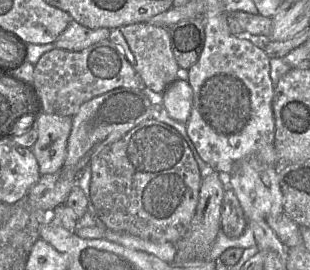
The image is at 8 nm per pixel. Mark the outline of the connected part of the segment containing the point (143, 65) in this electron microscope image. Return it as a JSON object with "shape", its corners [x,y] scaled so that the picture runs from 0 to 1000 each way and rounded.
{"shape":[[[429,85],[358,107],[348,144],[387,170],[403,215],[490,337],[526,344],[548,311],[574,296],[581,248],[561,215],[539,104],[481,85]]]}

